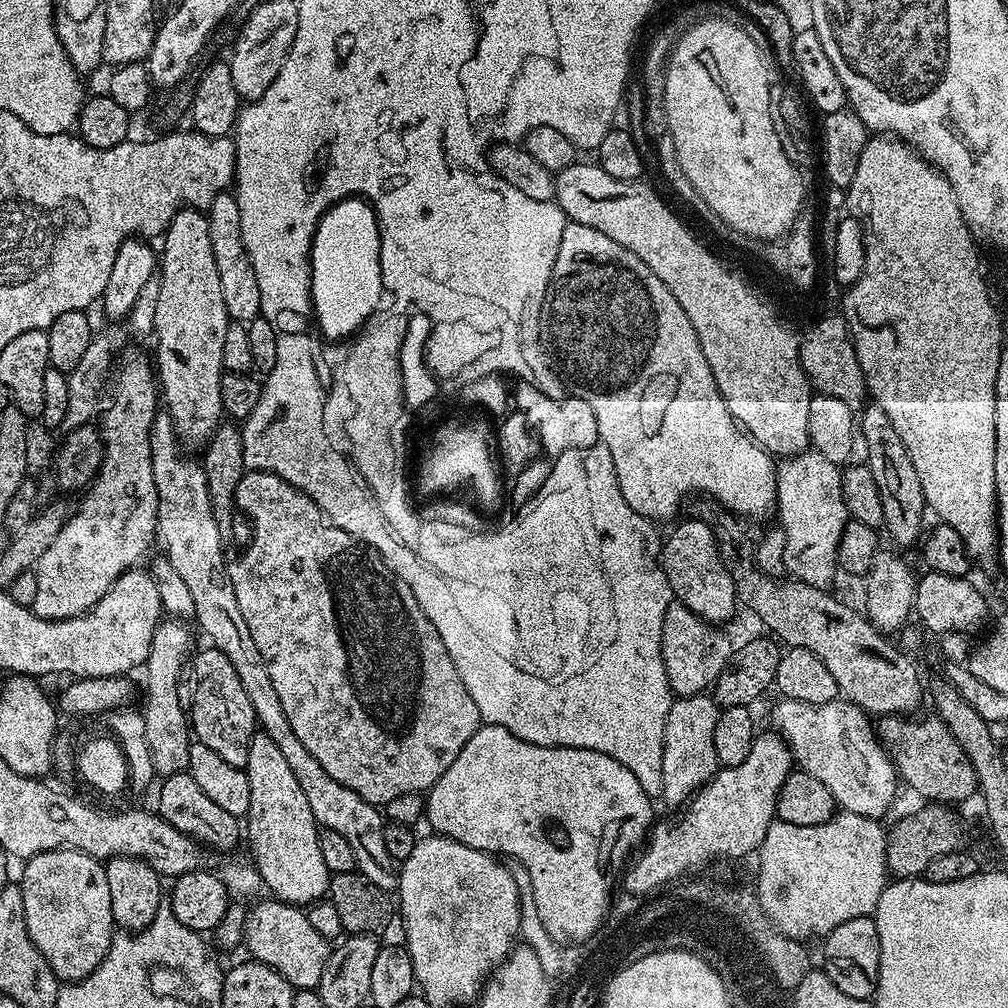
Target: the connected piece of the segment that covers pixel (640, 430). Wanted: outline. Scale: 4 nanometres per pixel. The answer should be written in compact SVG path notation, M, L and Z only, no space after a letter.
M569 222L562 230L562 242L558 246L558 258L554 262L552 277L548 283L548 294L542 301L544 321L540 324L538 335L541 342L548 347L551 363L576 387L575 395L583 399L598 418L599 443L610 450L610 458L614 462L614 470L618 474L618 486L622 490L622 498L630 502L630 510L638 510L646 519L653 522L668 520L676 511L681 511L686 498L693 494L703 494L723 504L726 509L735 514L748 516L764 516L776 507L776 464L766 450L762 450L752 441L751 436L737 424L730 414L726 402L720 397L718 386L714 382L714 374L710 374L710 362L706 362L706 354L702 354L702 346L698 342L698 334L694 326L690 326L690 318L686 318L686 310L678 306L674 294L666 290L662 278L642 262L630 250L618 246L606 234L594 230L590 226L582 226Z

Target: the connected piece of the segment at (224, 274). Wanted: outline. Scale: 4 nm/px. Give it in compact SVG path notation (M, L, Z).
M231 191L218 194L206 210L206 215L210 246L214 246L214 262L218 262L218 278L222 282L222 302L226 302L226 314L229 321L247 326L260 316L262 293L258 291L258 277L254 274L254 266L250 266L250 258L242 242L242 213L238 210L235 195Z

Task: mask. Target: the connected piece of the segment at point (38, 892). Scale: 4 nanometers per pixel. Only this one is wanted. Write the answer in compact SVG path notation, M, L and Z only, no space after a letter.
M55 848L27 857L24 877L18 881L22 894L22 910L26 910L26 930L38 946L42 958L54 970L57 980L71 982L85 980L106 958L112 945L114 925L110 910L110 885L106 882L106 870L101 861L76 848Z

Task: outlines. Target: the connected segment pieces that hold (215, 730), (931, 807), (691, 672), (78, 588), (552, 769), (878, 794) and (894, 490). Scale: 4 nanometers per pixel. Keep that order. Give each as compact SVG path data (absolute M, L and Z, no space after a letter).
M205 646L198 652L190 664L198 678L198 690L190 711L191 735L202 746L210 746L210 750L215 750L224 761L230 762L230 766L247 769L248 744L258 732L254 706L250 706L250 698L246 690L242 690L238 670L234 670L230 658L226 658L222 650Z
M935 802L925 803L924 808L904 816L893 828L887 829L888 845L886 846L886 862L889 873L896 878L923 877L926 866L934 862L942 854L961 851L964 844L964 824L960 816L951 807Z
M673 602L666 610L666 618L662 618L662 662L677 697L698 696L715 685L734 651L734 644L728 641L724 631L723 627L709 624L682 603Z
M132 352L124 361L120 360L115 376L116 393L98 420L104 443L102 466L96 479L81 495L85 496L80 500L80 508L78 504L78 510L73 511L66 526L58 530L58 538L54 538L50 550L42 554L34 569L38 578L38 595L34 597L31 609L44 620L69 620L87 612L104 597L106 590L110 590L122 573L141 563L140 556L146 555L148 547L158 540L158 490L154 490L154 466L150 458L150 426L158 411L158 382L149 357L147 360L140 352Z
M484 724L462 746L458 758L450 762L450 770L438 778L438 782L426 793L426 820L432 823L431 831L441 836L448 836L451 840L462 842L466 846L474 846L474 850L499 854L501 857L513 856L515 863L521 868L527 869L530 874L530 886L534 894L536 906L535 919L540 920L544 932L556 944L567 946L571 940L580 940L580 935L585 933L590 926L596 925L596 920L604 913L604 900L606 899L606 886L610 879L610 870L616 869L620 863L633 855L645 843L650 829L654 823L652 817L653 797L642 790L642 782L622 766L610 754L598 754L598 750L582 750L581 748L551 748L550 746L534 746L506 730L502 726Z
M837 698L825 704L807 704L797 700L777 699L777 704L772 708L772 724L779 735L783 736L792 751L795 767L801 772L809 772L836 800L843 811L853 812L859 816L873 818L883 817L883 812L892 804L896 796L898 773L892 757L884 751L875 731L869 713L845 698Z
M874 402L869 403L864 410L865 412L859 413L858 416L858 432L862 437L862 448L864 444L865 450L868 451L868 469L870 474L874 474L874 482L878 482L878 494L882 498L884 515L883 531L888 532L889 538L898 547L908 548L916 539L919 541L925 531L926 505L922 482L918 482L918 470L914 470L914 462L910 462L910 454L906 446L902 446L902 438L898 438L898 430L894 430L894 422L890 422L886 410L882 410L882 406Z

